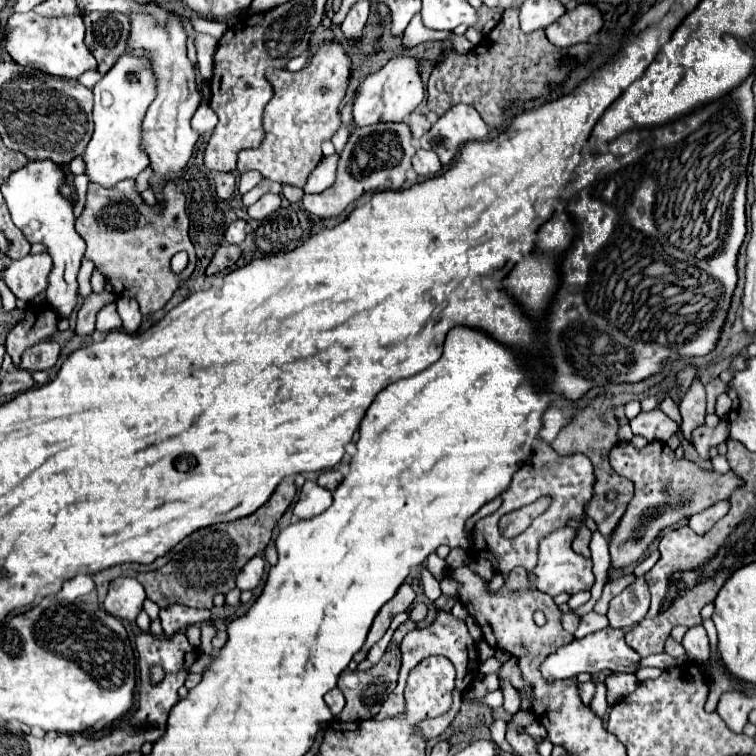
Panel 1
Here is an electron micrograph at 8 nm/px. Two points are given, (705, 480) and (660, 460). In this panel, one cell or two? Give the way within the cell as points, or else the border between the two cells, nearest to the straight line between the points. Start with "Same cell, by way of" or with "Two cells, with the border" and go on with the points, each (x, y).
Same cell, by way of (682, 473)

